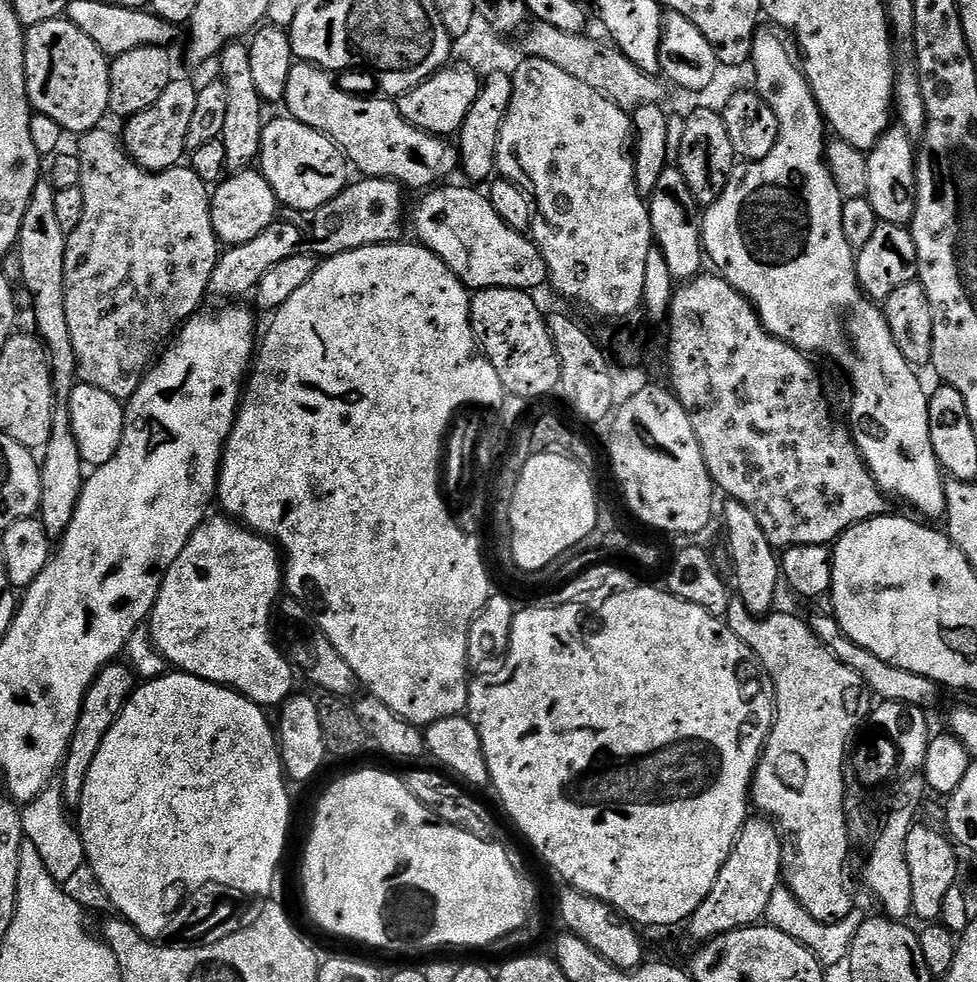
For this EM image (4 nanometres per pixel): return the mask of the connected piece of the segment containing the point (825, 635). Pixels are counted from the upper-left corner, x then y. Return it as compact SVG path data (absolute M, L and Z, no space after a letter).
M831 614L816 616L810 620L810 627L818 638L818 642L822 642L822 646L826 646L826 650L830 650L830 654L834 654L834 658L838 658L838 662L850 666L850 670L854 670L854 674L858 674L858 678L862 678L865 689L877 701L889 700L899 704L909 704L911 708L928 710L931 709L931 704L939 698L940 692L942 693L941 685L935 684L930 678L922 678L922 674L910 674L910 670L890 666L890 662L882 662L882 658L870 654L870 650L858 646L858 642L854 642L845 634L835 616Z

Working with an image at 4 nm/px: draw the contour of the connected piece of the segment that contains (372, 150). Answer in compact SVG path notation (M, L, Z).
M303 62L293 63L290 70L290 78L286 78L286 94L282 101L283 107L288 107L287 115L293 120L302 122L322 134L326 138L333 140L344 153L349 165L356 168L368 178L377 180L393 180L395 184L408 188L420 188L428 190L439 185L443 176L448 176L458 164L458 156L455 151L444 148L445 141L438 136L431 136L429 132L418 130L402 118L402 114L397 110L395 103L388 98L371 100L370 97L351 96L348 92L343 92L335 84L333 77L325 72L323 68L317 68L314 64Z

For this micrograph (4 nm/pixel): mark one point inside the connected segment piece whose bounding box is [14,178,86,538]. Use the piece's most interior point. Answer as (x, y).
(40, 247)

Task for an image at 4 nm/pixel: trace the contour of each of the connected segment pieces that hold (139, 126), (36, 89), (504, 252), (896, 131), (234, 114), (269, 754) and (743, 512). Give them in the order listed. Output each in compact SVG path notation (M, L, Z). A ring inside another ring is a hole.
M173 78L170 86L162 90L162 95L150 110L142 110L142 114L134 114L123 121L122 139L124 149L140 168L147 172L165 172L177 167L186 156L186 134L190 130L190 122L194 122L194 110L198 106L198 88L188 80Z
M67 18L38 22L38 26L25 31L24 69L28 103L36 112L46 114L46 118L54 118L65 133L83 134L101 127L100 119L109 115L109 57Z
M436 186L425 191L420 205L412 212L412 228L416 231L415 239L425 248L442 258L446 266L470 290L482 288L532 288L545 287L548 284L548 267L538 250L535 240L525 233L514 230L498 218L494 206L483 191L475 192L472 188L444 188Z
M889 126L880 136L880 141L867 153L866 166L867 200L872 207L871 215L886 224L909 225L916 205L916 157L914 141L906 130Z
M247 43L227 44L220 52L219 64L218 76L226 86L226 126L222 137L226 146L226 162L232 172L242 172L257 163L266 123L266 115L264 116L266 104L258 94L258 86L254 86L254 74L250 74L250 54Z
M179 670L169 671L168 675L160 676L157 680L150 680L141 683L139 687L133 691L128 700L124 703L124 708L116 716L114 726L110 726L110 730L106 734L106 738L102 738L102 746L98 746L98 754L94 754L94 762L90 762L90 774L86 774L86 786L82 786L82 794L80 795L80 803L78 811L80 811L80 820L78 816L78 831L82 842L84 843L84 859L87 867L92 867L92 872L96 875L96 880L100 883L102 891L108 895L108 900L117 908L119 915L123 919L128 920L134 925L142 936L147 936L149 940L156 942L161 939L160 935L168 928L168 923L172 920L172 915L180 908L180 903L187 901L193 894L209 887L215 886L220 890L231 890L233 893L245 892L248 896L260 896L263 892L268 892L276 884L276 871L280 868L280 863L284 860L284 851L288 848L288 827L292 824L292 800L288 797L289 781L286 779L284 771L284 762L280 758L280 745L278 743L277 733L274 731L274 724L268 721L269 713L265 711L261 705L255 704L252 700L248 700L241 692L236 692L233 688L223 688L220 684L214 682L206 682L197 676L191 676L188 672Z
M728 500L725 505L724 528L728 531L728 552L732 555L731 579L734 581L735 595L752 616L767 616L777 607L776 591L782 588L777 549L766 538L762 526L758 526L758 518L754 518L754 514L750 514L742 502Z

